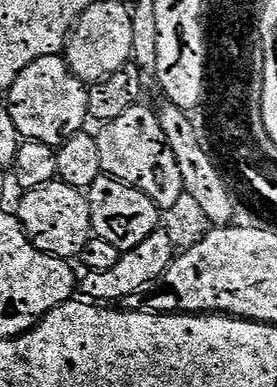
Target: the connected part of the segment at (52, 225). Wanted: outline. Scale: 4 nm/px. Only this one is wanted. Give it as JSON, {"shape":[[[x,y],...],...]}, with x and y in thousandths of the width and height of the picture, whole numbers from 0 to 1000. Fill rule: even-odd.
{"shape":[[[202,468],[126,483],[116,494],[83,494],[76,509],[61,563],[130,643],[245,674],[267,672],[267,659],[271,667],[296,661],[336,599],[314,506],[289,486]]]}

